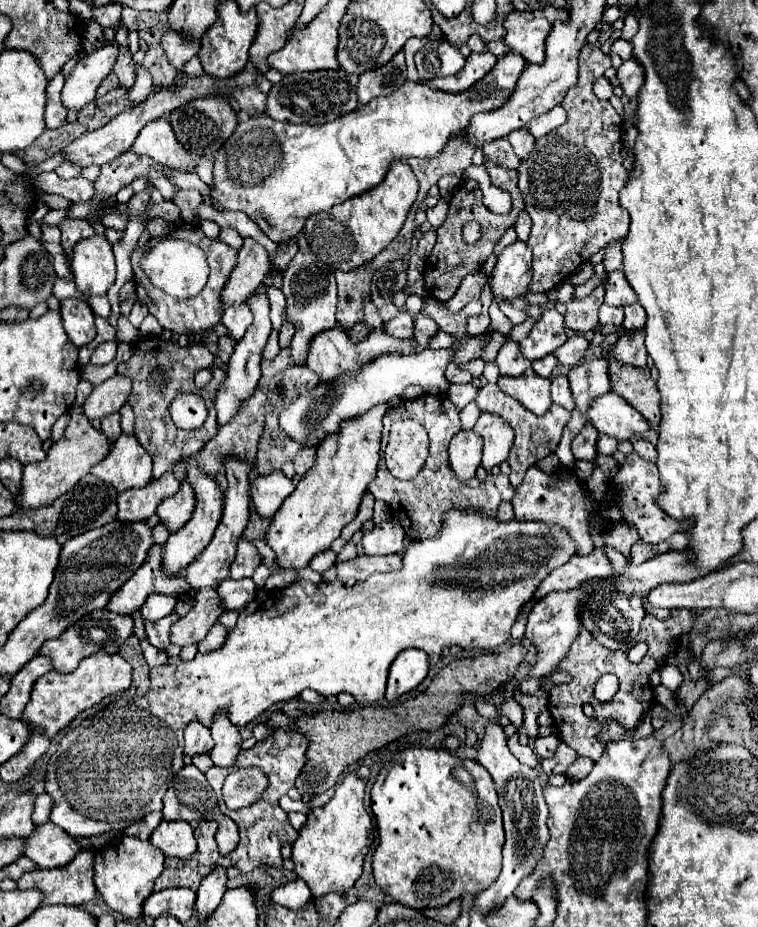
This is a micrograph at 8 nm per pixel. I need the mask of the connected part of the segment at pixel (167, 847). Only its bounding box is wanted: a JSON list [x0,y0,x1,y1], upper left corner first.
[150,820,196,858]

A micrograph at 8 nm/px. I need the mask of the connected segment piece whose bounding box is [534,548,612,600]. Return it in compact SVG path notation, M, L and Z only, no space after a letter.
M594 548L588 556L574 554L564 566L556 568L548 578L544 578L534 594L536 600L554 592L570 590L592 578L608 578L612 574L612 564L606 554L606 548Z

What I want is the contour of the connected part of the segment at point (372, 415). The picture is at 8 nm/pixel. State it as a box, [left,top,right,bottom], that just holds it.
[266,404,386,568]

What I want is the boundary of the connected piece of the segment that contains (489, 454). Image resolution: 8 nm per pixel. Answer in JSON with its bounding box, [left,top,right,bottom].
[474,414,514,472]

